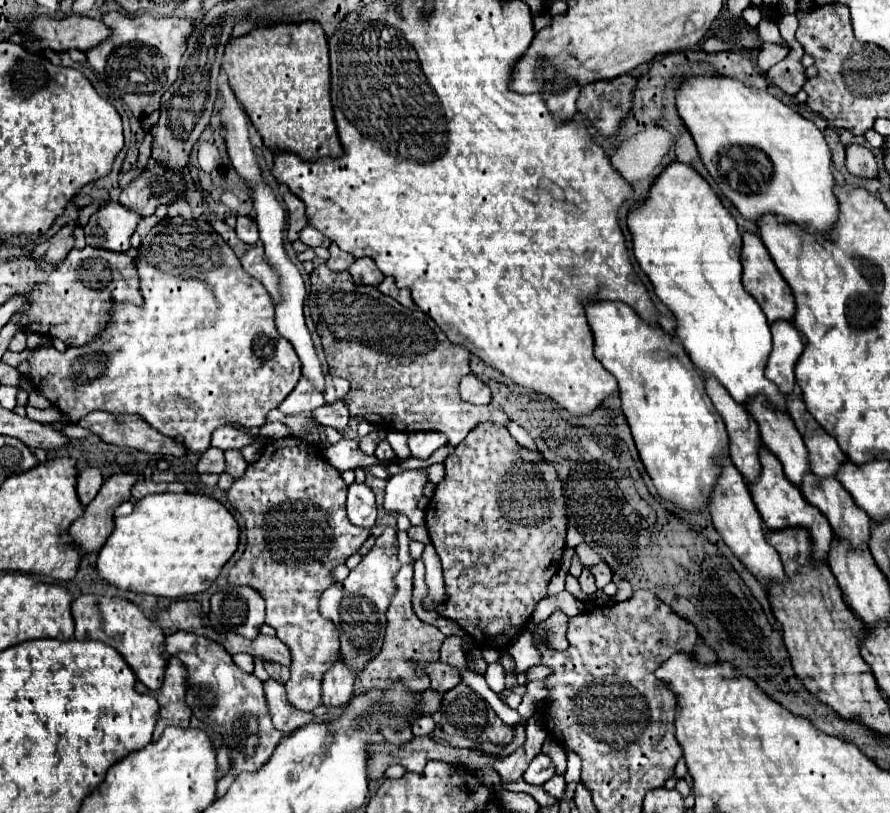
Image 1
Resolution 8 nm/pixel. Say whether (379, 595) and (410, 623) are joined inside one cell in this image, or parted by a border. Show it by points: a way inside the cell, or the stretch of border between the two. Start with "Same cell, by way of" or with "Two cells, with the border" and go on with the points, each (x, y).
Two cells, with the border (369, 660), (380, 653), (381, 643), (385, 634), (385, 623), (387, 623), (386, 612), (396, 591), (394, 576), (402, 564)

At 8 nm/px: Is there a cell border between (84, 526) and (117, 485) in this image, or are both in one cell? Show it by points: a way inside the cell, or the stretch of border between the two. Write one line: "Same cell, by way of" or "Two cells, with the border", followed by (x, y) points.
Same cell, by way of (99, 509)

